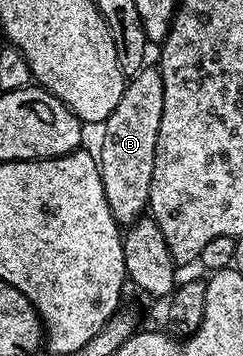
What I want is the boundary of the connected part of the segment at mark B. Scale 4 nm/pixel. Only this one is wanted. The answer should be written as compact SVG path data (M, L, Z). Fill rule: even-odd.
M147 64L139 74L127 81L124 92L120 96L120 104L108 116L102 130L102 147L96 150L98 171L104 184L104 196L108 200L108 208L112 208L112 216L119 227L129 228L147 213L152 192L152 168L156 164L156 140L160 136L160 116L164 116L164 80L161 69L157 65Z

